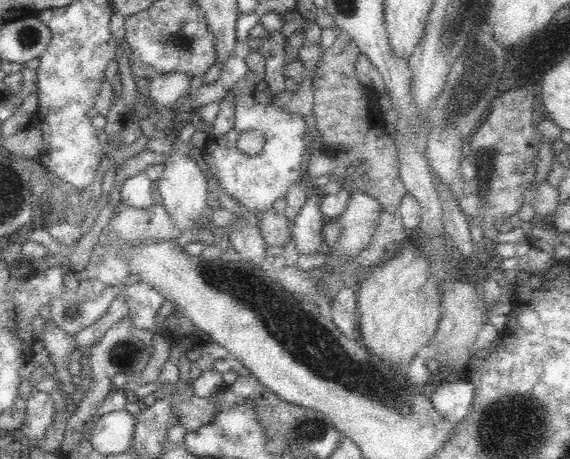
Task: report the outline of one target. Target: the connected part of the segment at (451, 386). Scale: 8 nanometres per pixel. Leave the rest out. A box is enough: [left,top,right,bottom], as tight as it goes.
[430,381,473,424]

